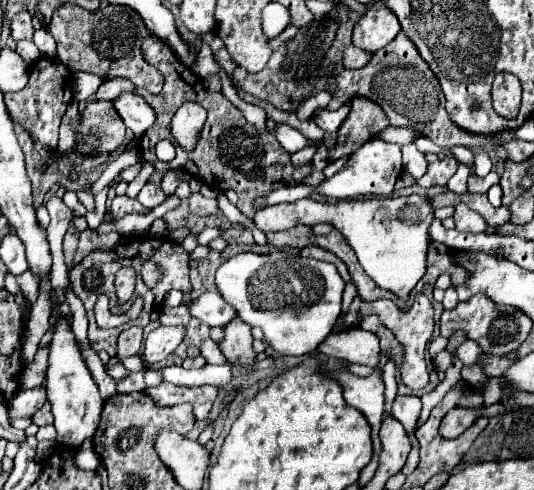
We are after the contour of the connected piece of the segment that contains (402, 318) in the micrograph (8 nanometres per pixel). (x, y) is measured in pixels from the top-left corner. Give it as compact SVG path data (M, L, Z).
M417 294L417 296L415 296L415 304L411 306L411 310L405 312L405 310L397 308L391 300L377 300L375 304L367 304L367 302L363 302L361 298L357 298L357 300L351 304L351 308L349 308L347 316L345 316L345 328L355 328L355 326L359 326L361 318L367 316L367 312L377 314L377 316L381 318L381 322L395 334L397 342L403 346L401 382L403 382L405 386L409 386L411 390L421 390L421 388L425 388L427 382L429 382L429 372L427 372L427 368L425 368L423 350L425 350L427 340L429 340L431 334L433 334L433 306L431 306L431 302L429 302L423 294Z

